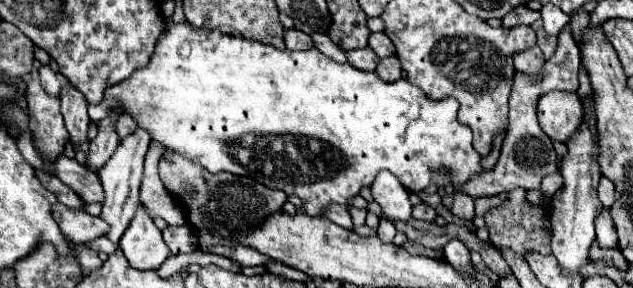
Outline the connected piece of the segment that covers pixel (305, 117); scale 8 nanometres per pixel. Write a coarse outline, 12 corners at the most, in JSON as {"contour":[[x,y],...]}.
{"contour":[[187,22],[109,88],[209,172],[349,206],[485,172],[459,102]]}

